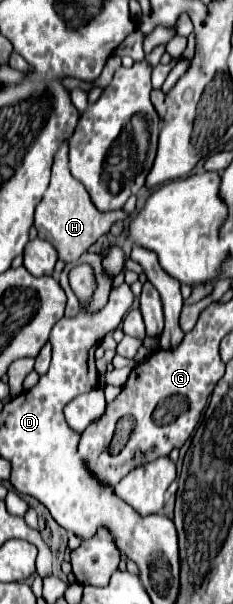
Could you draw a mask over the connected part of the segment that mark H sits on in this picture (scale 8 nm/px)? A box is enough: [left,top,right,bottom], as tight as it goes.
[35,140,127,262]

